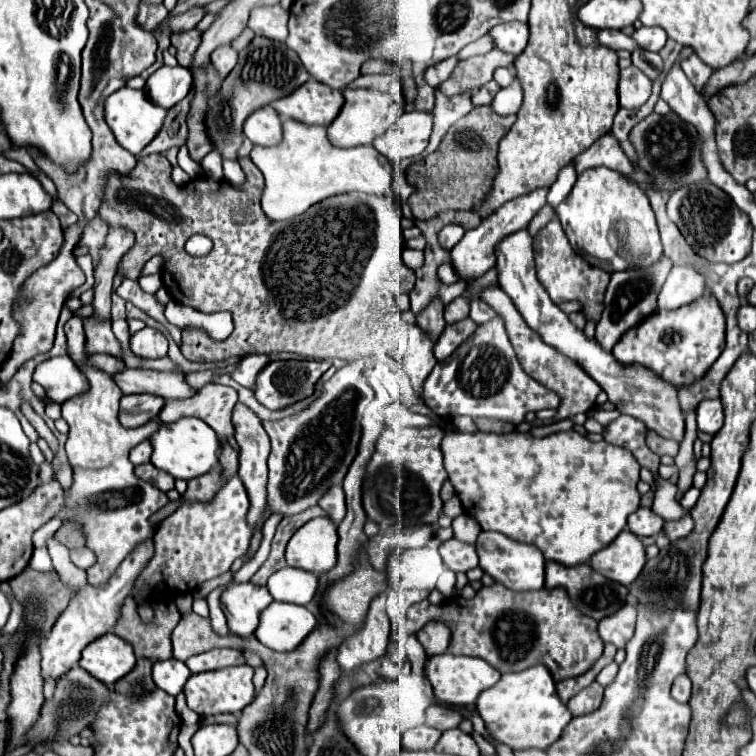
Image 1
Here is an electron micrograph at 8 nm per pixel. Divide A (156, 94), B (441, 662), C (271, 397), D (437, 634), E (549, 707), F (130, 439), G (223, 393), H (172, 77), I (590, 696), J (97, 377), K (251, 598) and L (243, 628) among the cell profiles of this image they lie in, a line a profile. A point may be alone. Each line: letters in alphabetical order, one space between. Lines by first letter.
A H
B
C
D
E
F J
G
I
K L

